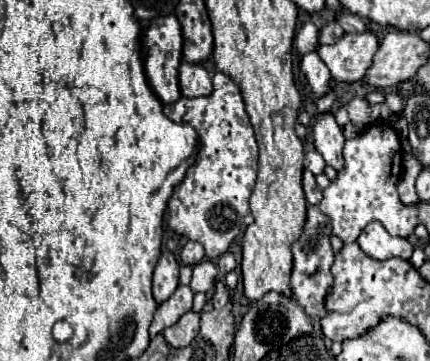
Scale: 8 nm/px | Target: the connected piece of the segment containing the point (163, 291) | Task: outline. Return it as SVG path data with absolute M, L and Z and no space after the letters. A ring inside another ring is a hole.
M164 252L154 270L154 300L160 306L178 288L178 260L172 252Z

